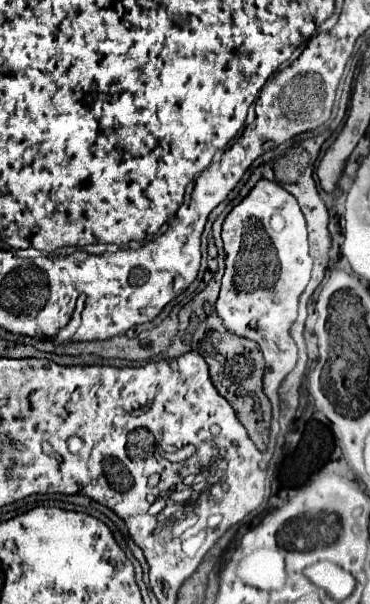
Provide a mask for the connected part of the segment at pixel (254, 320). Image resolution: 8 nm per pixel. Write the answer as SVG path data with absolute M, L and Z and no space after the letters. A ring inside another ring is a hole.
M259 180L227 214L221 236L227 268L215 302L217 316L229 334L245 336L261 346L265 356L263 380L267 390L275 390L277 394L283 378L297 362L297 346L289 336L289 328L297 318L297 302L313 268L307 244L307 222L297 200L287 190L275 182Z

